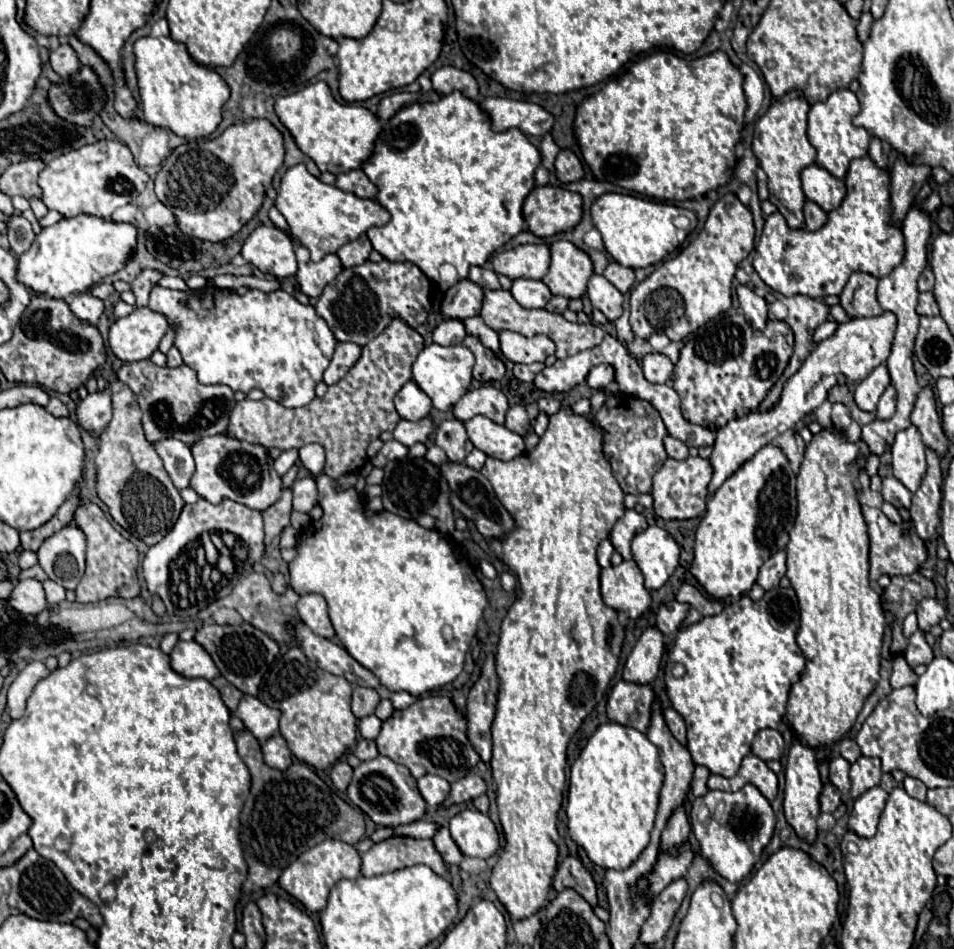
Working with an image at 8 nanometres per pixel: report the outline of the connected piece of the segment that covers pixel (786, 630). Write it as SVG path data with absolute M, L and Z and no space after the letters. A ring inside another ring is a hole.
M773 588L765 592L759 602L753 602L743 595L737 602L731 602L717 616L707 616L697 624L681 628L673 640L673 648L667 654L665 682L667 696L673 708L687 722L687 748L695 764L707 766L713 774L731 778L737 774L743 756L751 752L751 742L757 730L777 728L783 720L791 686L801 678L805 670L805 656L795 640L799 630L799 604L793 588ZM675 664L685 666L685 676L675 678L671 668Z

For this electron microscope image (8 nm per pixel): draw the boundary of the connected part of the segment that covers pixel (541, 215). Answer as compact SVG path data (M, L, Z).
M537 186L523 204L529 230L547 238L579 224L583 216L583 200L577 192L561 186Z

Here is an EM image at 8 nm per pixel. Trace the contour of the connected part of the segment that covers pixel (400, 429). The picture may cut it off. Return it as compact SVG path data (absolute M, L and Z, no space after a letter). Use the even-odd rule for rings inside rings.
M425 416L423 420L417 420L417 422L401 420L397 424L393 436L395 436L395 440L399 440L405 446L413 446L417 442L427 442L431 432L433 432L433 420L429 416Z

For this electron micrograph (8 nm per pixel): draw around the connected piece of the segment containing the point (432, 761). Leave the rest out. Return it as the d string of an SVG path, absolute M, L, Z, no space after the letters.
M425 696L405 710L393 710L393 714L383 722L377 748L379 754L407 766L415 778L435 774L447 782L455 782L467 776L481 762L467 738L465 716L457 712L455 704L447 696Z

